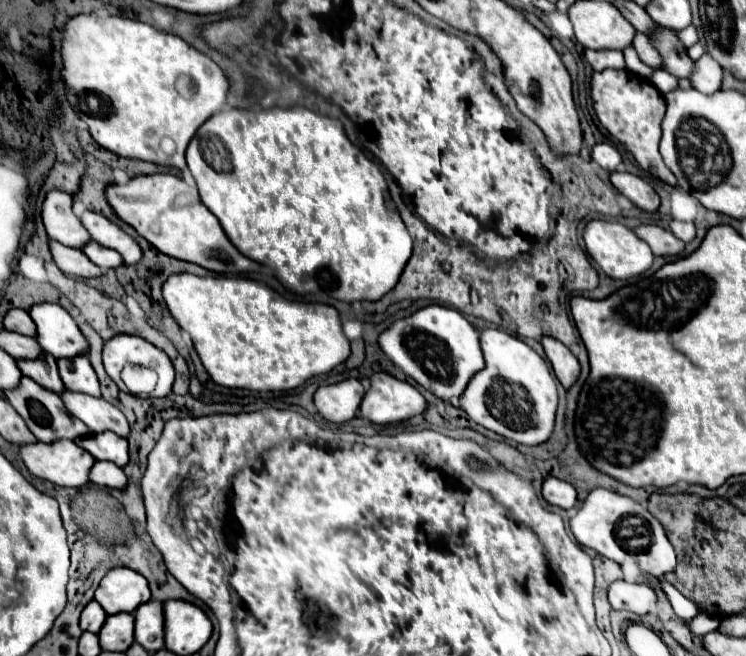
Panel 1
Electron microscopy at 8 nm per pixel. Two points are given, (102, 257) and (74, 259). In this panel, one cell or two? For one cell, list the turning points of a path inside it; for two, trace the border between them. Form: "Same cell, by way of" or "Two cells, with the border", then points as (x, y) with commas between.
Two cells, with the border (81, 249), (81, 251), (89, 258), (89, 261), (97, 265), (98, 268), (101, 268), (102, 272)

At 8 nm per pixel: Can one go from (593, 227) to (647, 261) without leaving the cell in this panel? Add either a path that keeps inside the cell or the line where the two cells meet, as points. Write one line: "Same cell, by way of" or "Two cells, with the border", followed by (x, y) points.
Same cell, by way of (629, 257)

